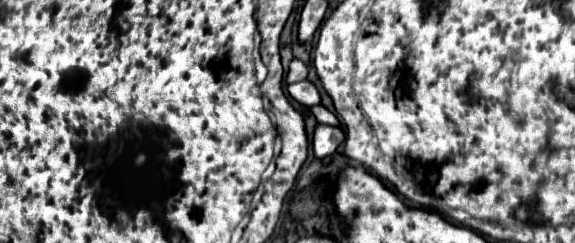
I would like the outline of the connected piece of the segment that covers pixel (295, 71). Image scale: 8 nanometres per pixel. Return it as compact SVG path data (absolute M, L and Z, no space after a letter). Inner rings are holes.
M299 59L291 61L289 73L287 73L287 83L295 83L295 81L303 81L307 77L307 65Z

